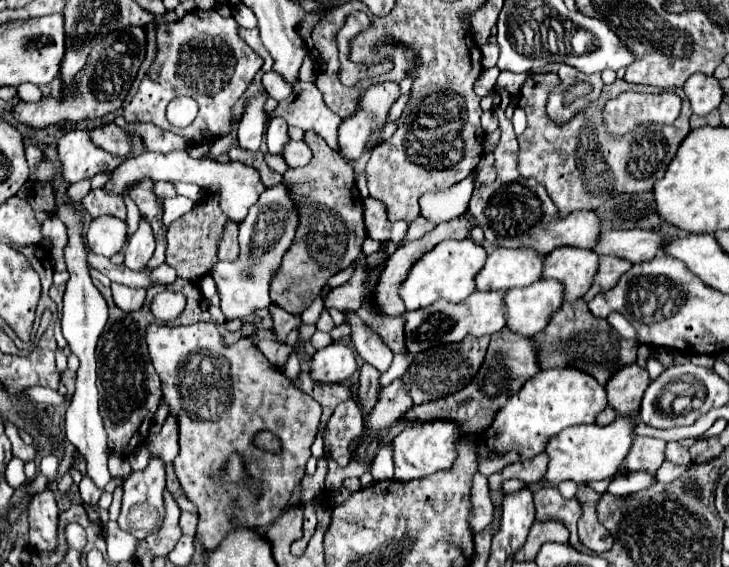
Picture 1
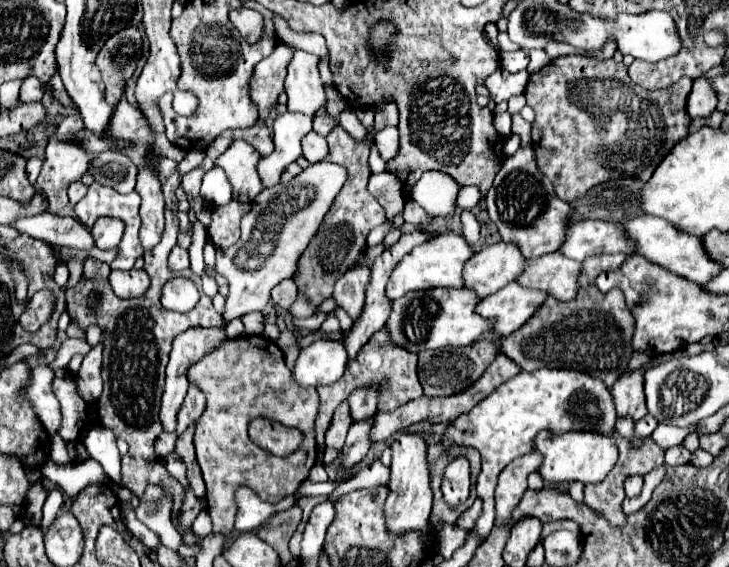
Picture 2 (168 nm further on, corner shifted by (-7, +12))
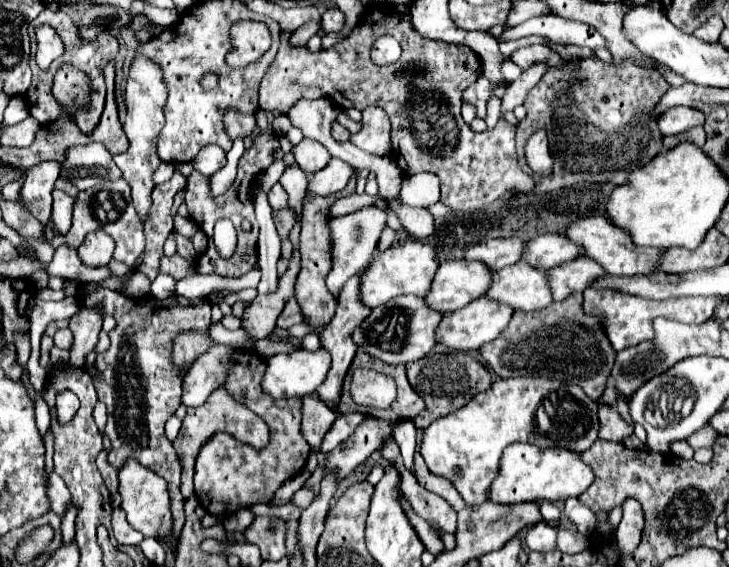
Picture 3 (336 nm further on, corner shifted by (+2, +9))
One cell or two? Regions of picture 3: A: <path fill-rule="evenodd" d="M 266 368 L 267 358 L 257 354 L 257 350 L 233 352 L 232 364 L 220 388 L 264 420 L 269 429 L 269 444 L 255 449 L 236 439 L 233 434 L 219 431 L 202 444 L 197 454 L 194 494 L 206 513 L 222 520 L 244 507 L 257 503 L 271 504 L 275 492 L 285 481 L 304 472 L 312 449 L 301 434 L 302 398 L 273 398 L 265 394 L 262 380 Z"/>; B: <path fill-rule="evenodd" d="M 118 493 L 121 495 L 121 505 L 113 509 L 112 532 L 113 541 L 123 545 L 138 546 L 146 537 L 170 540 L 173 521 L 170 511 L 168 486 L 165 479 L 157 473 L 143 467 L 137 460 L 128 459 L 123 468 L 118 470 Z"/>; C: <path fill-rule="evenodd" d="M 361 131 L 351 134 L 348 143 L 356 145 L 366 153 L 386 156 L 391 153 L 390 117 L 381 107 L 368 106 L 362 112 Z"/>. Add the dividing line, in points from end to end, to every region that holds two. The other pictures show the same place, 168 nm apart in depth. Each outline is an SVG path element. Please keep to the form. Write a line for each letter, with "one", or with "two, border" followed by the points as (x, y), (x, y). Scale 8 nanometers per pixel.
A: one
B: two, border (120, 506), (124, 511), (126, 520), (143, 536)
C: one

